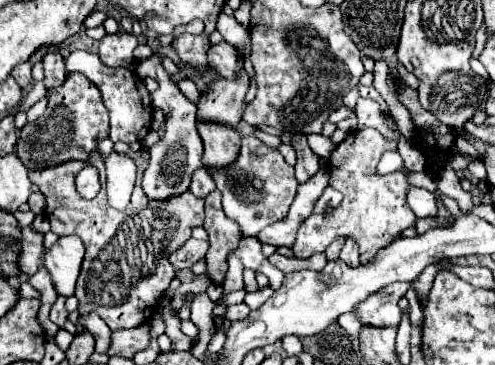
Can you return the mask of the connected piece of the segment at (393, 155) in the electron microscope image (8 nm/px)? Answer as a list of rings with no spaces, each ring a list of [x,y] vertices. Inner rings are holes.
[[[388,150],[386,154],[382,154],[380,162],[378,162],[378,174],[388,174],[388,172],[398,172],[404,170],[404,160],[400,156],[398,150]]]

